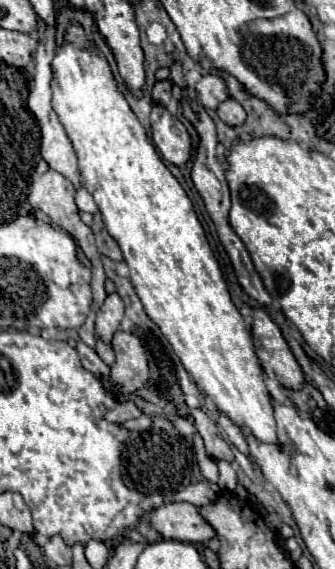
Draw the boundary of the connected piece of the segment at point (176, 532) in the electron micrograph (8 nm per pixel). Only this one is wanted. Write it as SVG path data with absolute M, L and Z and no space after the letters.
M185 501L163 503L147 513L149 525L163 535L163 539L205 543L215 537L215 531L197 513L197 507Z

